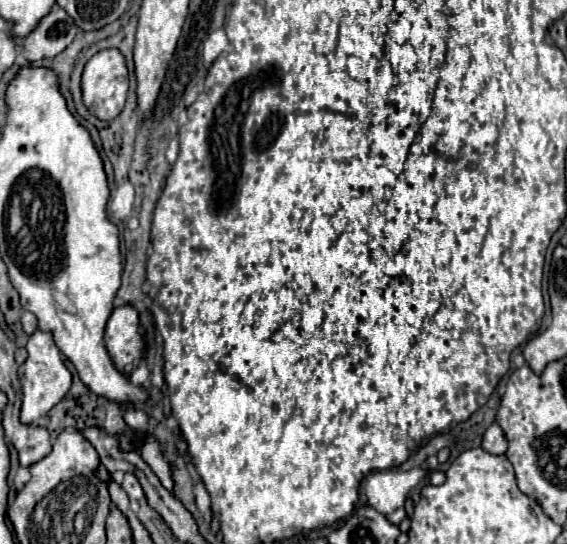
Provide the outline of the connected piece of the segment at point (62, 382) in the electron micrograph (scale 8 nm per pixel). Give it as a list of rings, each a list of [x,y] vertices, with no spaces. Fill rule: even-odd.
[[[37,330],[27,342],[27,352],[29,352],[29,358],[19,366],[19,378],[21,378],[21,388],[23,388],[21,422],[33,424],[65,396],[65,392],[71,386],[71,374],[65,368],[61,352],[59,352],[53,336],[49,336],[49,332]]]

